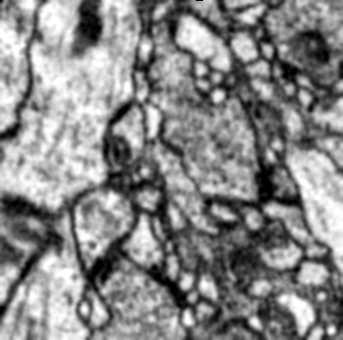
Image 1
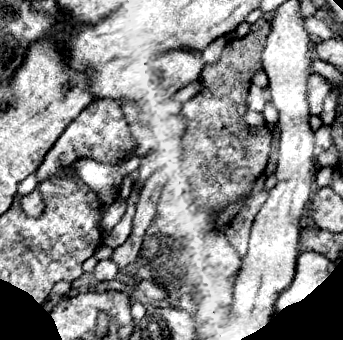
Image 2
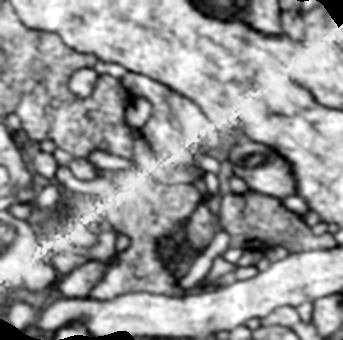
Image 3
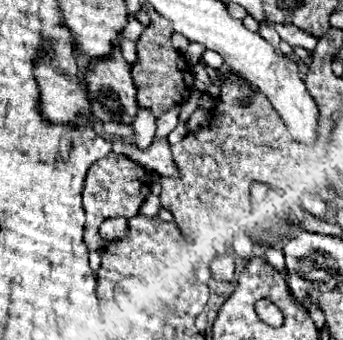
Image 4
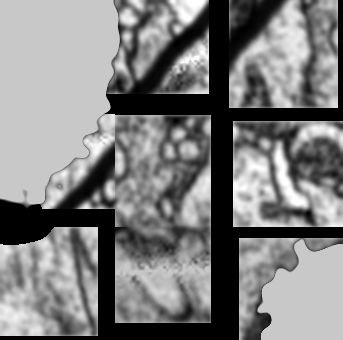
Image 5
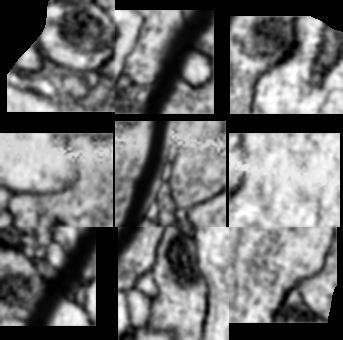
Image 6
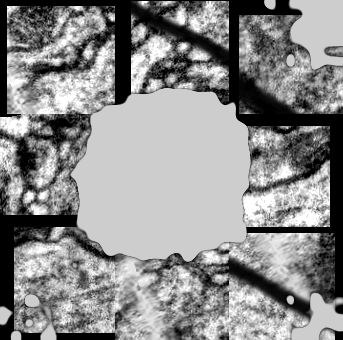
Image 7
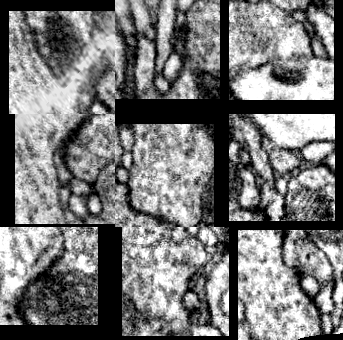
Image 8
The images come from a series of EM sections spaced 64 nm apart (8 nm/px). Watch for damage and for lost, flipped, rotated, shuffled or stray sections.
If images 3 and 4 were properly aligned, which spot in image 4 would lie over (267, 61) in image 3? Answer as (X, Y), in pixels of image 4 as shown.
(9, 148)

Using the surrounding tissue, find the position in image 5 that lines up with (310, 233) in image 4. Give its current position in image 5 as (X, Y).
(308, 128)

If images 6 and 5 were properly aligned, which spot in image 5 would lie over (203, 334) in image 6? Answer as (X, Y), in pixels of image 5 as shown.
(70, 259)

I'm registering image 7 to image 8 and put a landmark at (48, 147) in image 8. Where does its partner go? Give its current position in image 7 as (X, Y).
(102, 285)

